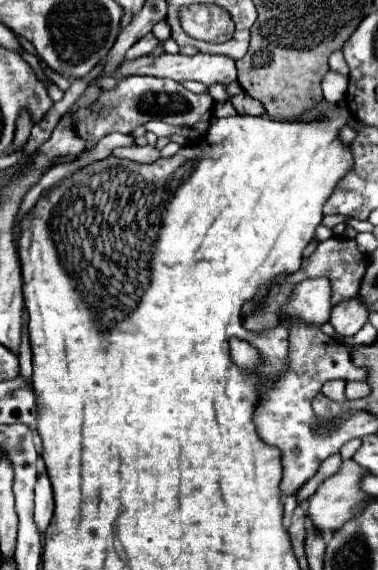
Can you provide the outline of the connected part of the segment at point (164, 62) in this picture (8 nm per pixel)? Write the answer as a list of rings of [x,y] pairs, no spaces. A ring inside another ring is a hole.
[[[162,54],[160,58],[138,58],[138,60],[124,60],[120,64],[120,68],[116,70],[116,78],[124,78],[124,76],[132,76],[132,74],[148,74],[148,76],[158,76],[158,78],[172,78],[172,80],[196,80],[202,82],[206,86],[210,84],[230,84],[236,82],[236,68],[234,68],[234,60],[230,56],[214,56],[214,54],[196,54],[196,56],[182,56],[182,54]]]

